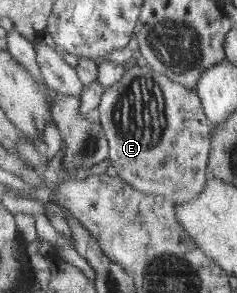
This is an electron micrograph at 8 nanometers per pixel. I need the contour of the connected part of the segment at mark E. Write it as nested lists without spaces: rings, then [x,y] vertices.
[[[135,64],[120,82],[105,88],[98,109],[100,124],[109,140],[110,162],[126,182],[144,193],[162,195],[175,204],[193,201],[204,192],[214,125],[205,114],[202,97],[195,87],[186,87],[148,65],[140,67]]]

